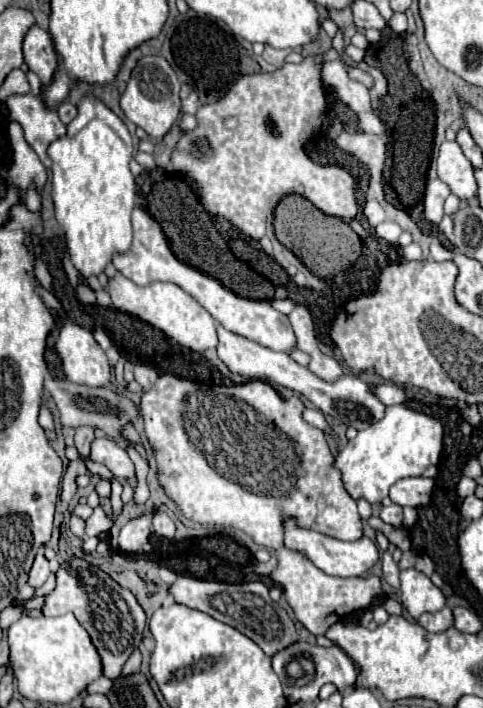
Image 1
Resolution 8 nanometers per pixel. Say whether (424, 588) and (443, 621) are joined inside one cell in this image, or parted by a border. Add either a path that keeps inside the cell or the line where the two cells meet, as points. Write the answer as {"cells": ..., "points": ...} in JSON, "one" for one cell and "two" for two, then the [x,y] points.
{"cells":"two","points":[[417,621],[420,618],[420,615],[426,613],[437,613],[438,611],[441,611],[445,606]]}

